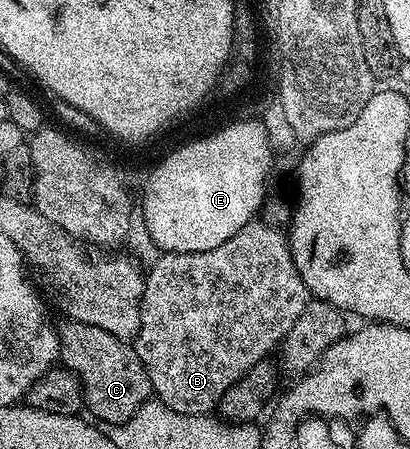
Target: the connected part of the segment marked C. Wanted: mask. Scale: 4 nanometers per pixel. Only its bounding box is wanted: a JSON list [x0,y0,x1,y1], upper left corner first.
[58,319,153,426]

